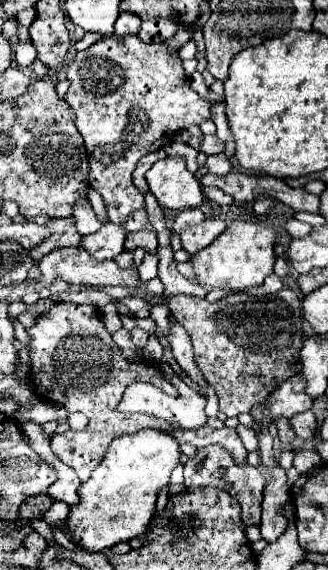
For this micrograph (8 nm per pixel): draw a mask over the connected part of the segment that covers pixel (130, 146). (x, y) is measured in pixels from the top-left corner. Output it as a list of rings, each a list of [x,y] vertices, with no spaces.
[[[110,35],[96,41],[88,49],[78,51],[66,71],[66,77],[72,85],[64,99],[74,109],[76,127],[84,137],[90,163],[90,187],[94,187],[102,195],[108,209],[108,219],[112,223],[124,225],[132,211],[144,207],[144,195],[136,189],[132,181],[132,171],[136,169],[140,157],[158,151],[160,147],[170,143],[178,129],[190,127],[194,123],[200,125],[202,121],[210,119],[212,103],[192,91],[190,77],[184,75],[180,57],[170,59],[170,53],[166,51],[166,47],[162,47],[162,43],[148,45],[142,43],[136,35]]]

